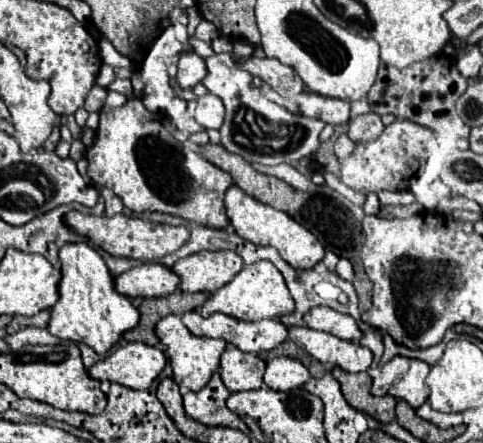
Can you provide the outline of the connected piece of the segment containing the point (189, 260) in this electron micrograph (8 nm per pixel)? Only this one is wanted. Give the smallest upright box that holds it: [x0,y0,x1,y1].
[173,250,243,292]

